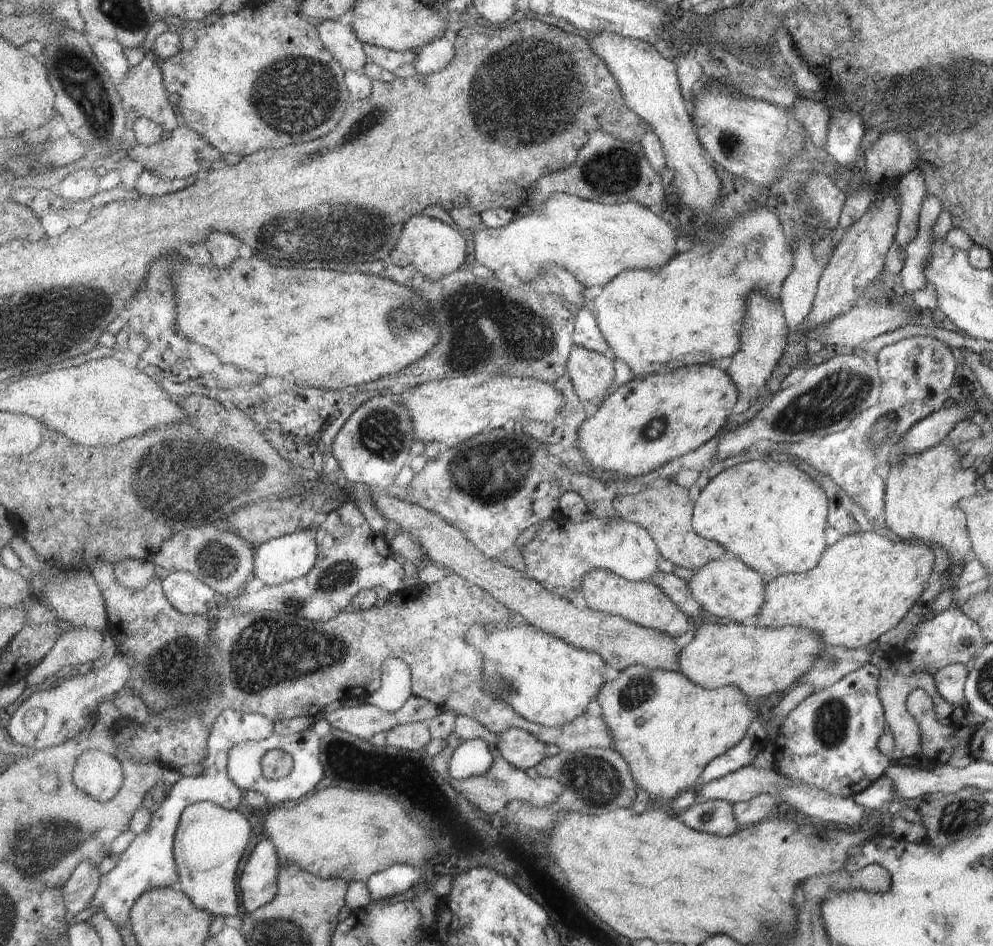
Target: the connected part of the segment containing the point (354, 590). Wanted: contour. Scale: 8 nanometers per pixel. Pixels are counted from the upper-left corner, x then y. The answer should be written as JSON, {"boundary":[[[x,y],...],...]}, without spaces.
{"boundary":[[[354,499],[328,514],[326,522],[318,528],[317,538],[320,546],[319,561],[308,576],[280,586],[264,586],[258,592],[244,594],[236,604],[236,612],[248,614],[276,611],[314,622],[330,622],[350,610],[352,602],[362,591],[383,586],[394,594],[408,588],[406,570],[395,558],[396,552],[390,546],[389,538],[384,538],[374,530]]]}

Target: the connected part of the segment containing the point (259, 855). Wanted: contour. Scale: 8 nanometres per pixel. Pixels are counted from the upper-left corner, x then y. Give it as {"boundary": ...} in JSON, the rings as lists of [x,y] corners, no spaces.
{"boundary":[[[269,837],[252,852],[241,876],[243,906],[248,912],[256,912],[276,900],[281,872],[278,855],[279,847]]]}

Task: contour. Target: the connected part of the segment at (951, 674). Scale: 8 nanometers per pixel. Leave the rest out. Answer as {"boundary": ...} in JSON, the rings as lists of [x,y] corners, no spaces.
{"boundary":[[[956,663],[944,666],[932,674],[936,690],[946,702],[966,706],[964,687],[968,673],[965,664]]]}

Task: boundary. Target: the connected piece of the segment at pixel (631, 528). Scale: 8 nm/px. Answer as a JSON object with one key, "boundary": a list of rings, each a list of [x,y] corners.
{"boundary":[[[590,515],[588,522],[576,524],[568,521],[560,526],[556,520],[546,520],[542,524],[540,532],[524,548],[524,558],[528,564],[528,576],[537,580],[544,588],[553,592],[558,598],[570,600],[574,602],[578,608],[586,606],[584,596],[584,578],[588,576],[588,572],[592,570],[611,570],[634,582],[650,581],[660,571],[660,560],[662,560],[662,552],[655,538],[646,528],[642,528],[639,524],[626,520],[624,517],[616,518],[616,520],[604,520],[594,515]]]}

